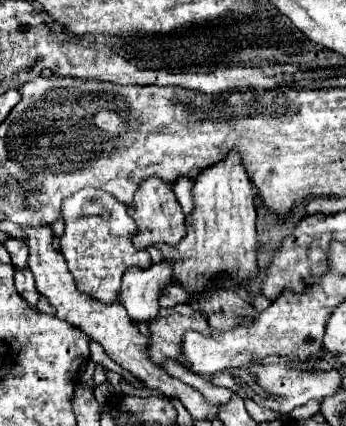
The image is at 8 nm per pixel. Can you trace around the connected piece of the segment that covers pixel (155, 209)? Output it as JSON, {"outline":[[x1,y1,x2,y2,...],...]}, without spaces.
{"outline":[[156,177,148,179,136,191,134,201,136,201,136,209,130,211,130,215,134,217,134,221,138,225,138,235,134,237,134,245,140,245,140,249,146,249,146,247,158,245,158,243,168,243,168,245,180,243,180,239,184,237,184,213,182,213,182,207,176,201,176,195,170,185,162,183]]}

